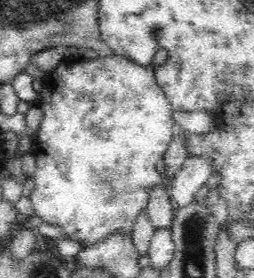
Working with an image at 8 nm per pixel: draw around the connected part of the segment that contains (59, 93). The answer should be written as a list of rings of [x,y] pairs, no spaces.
[[[116,54],[94,59],[71,57],[60,62],[58,68],[48,74],[44,96],[46,101],[44,104],[40,104],[42,111],[44,111],[44,118],[42,118],[41,126],[36,132],[34,148],[32,149],[34,156],[37,158],[37,169],[28,186],[28,190],[31,193],[29,197],[35,213],[44,218],[44,221],[47,223],[60,225],[65,230],[67,238],[81,242],[83,249],[100,242],[102,238],[106,238],[112,232],[120,232],[120,230],[133,232],[138,216],[148,206],[147,196],[149,188],[152,185],[164,186],[163,182],[161,182],[161,173],[155,170],[155,166],[162,162],[164,153],[169,149],[170,142],[176,133],[172,115],[174,110],[166,100],[163,89],[160,88],[155,79],[154,69],[142,66],[128,57]]]

